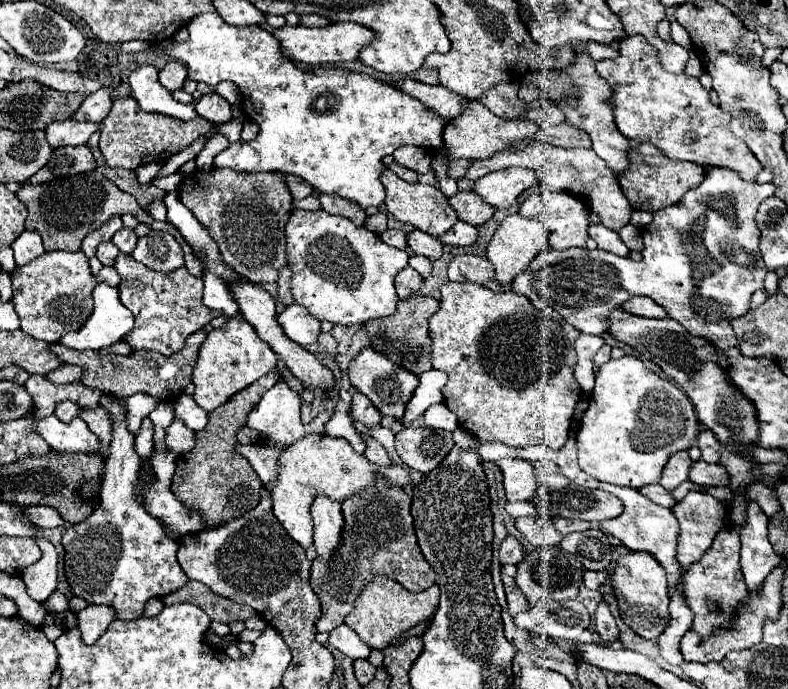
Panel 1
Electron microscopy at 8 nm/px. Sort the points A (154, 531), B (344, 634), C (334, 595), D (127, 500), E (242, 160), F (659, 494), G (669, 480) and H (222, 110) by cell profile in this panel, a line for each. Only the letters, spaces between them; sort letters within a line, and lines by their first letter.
A D
B
C
E
F
G
H

